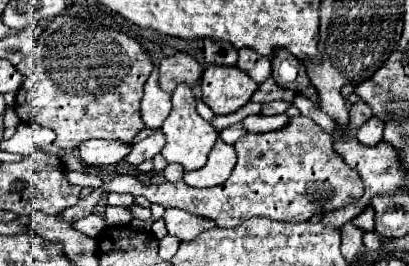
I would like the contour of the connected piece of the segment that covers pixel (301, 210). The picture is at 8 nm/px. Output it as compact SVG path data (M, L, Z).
M305 116L289 118L287 126L275 132L245 134L235 142L233 148L237 154L237 164L229 180L221 186L191 188L185 182L149 186L133 176L119 174L105 182L101 190L145 196L153 204L211 218L219 228L235 228L253 216L301 224L313 216L323 216L325 212L351 204L363 194L363 184L357 172L353 172L343 162L341 154L333 150L333 136Z

